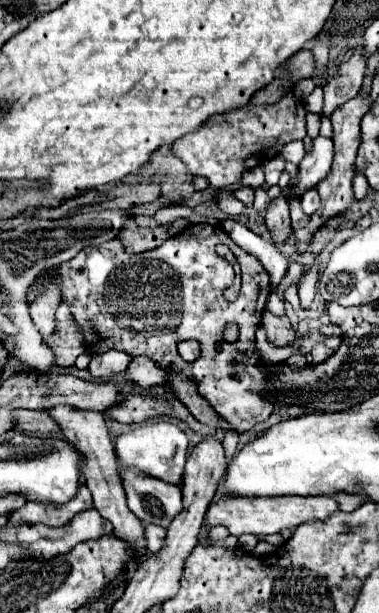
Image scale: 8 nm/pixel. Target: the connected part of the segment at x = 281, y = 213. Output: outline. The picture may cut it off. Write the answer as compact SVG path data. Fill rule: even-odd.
M282 193L276 199L270 199L264 219L266 219L268 231L272 233L272 241L276 245L288 241L292 233L292 225L290 225L289 202Z

